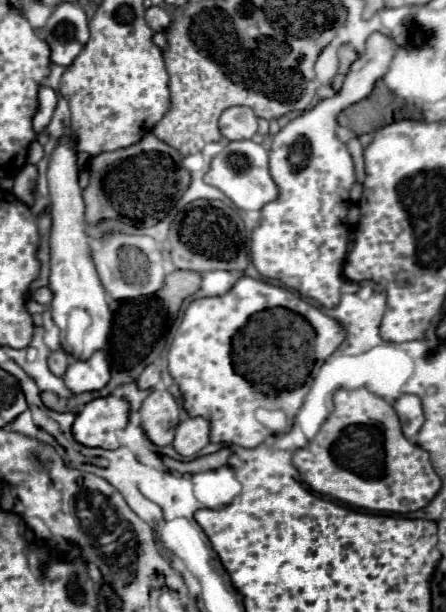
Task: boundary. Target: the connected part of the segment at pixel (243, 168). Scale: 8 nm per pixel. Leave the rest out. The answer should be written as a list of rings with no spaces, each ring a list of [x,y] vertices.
[[[251,140],[229,142],[223,148],[223,152],[211,160],[211,166],[205,174],[205,182],[219,188],[241,210],[261,210],[267,202],[275,200],[279,194],[275,182],[269,176],[267,150]]]

